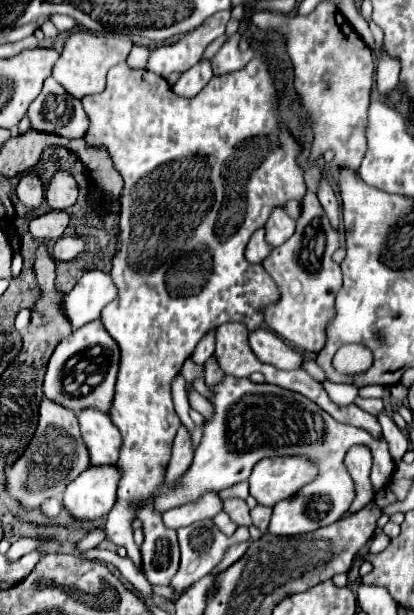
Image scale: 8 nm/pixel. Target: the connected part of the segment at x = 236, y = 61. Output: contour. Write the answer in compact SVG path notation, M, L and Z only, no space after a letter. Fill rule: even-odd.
M230 33L230 39L228 43L214 55L212 59L212 69L214 69L214 75L224 75L224 73L230 73L230 71L236 71L236 69L242 69L248 65L250 59L256 57L256 51L254 49L248 49L246 53L242 53L238 49L238 35L236 33Z

